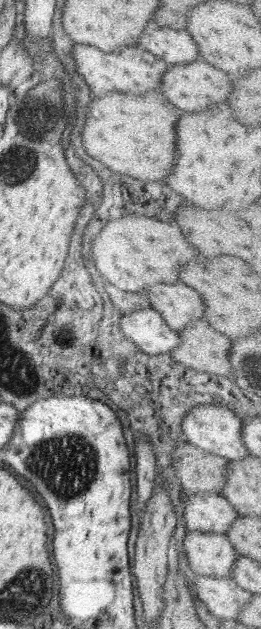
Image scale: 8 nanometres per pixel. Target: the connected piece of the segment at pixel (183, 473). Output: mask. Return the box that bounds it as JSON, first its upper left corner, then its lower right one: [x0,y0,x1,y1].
[172,442,228,494]

